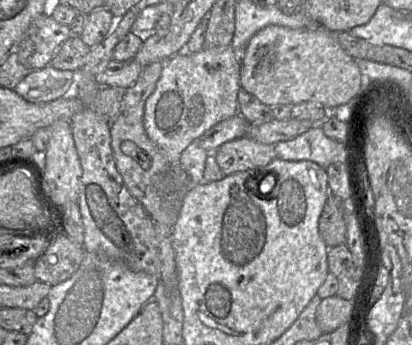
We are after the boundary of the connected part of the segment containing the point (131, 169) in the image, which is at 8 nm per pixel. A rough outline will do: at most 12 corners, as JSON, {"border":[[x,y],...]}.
{"border":[[164,62],[126,89],[110,135],[128,191],[172,230],[195,185],[144,128]]}

